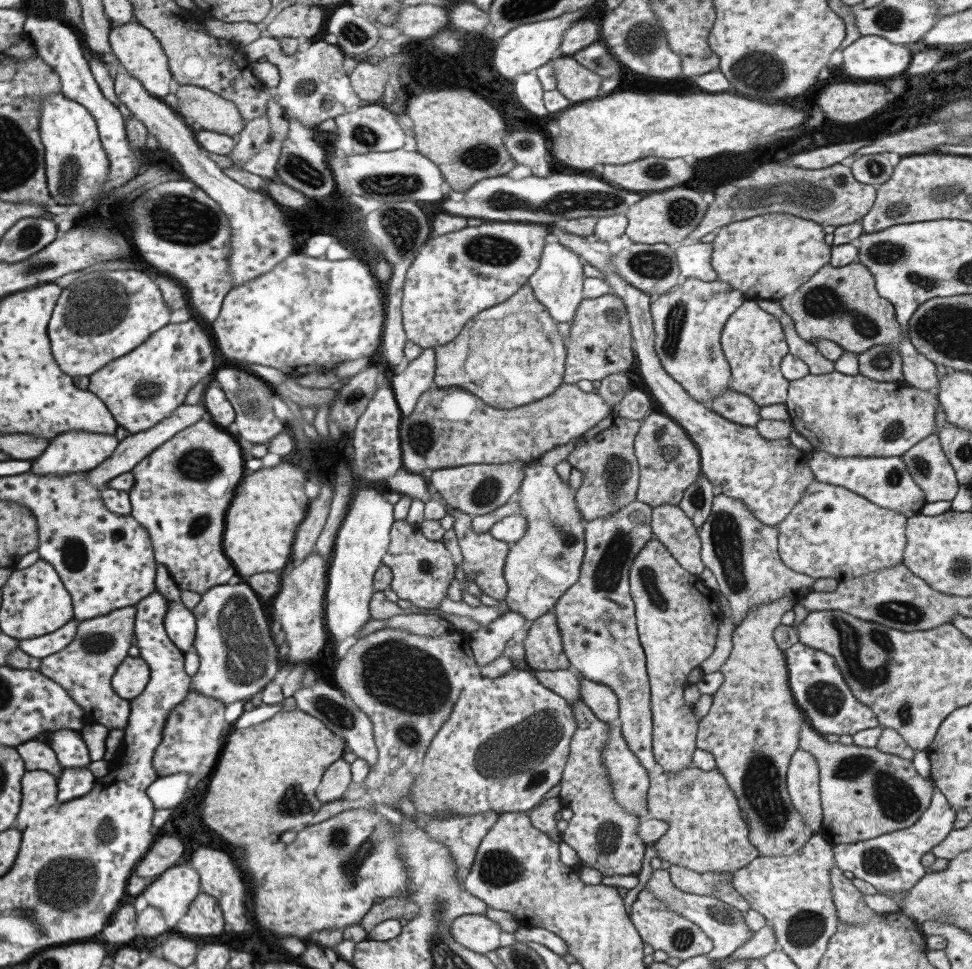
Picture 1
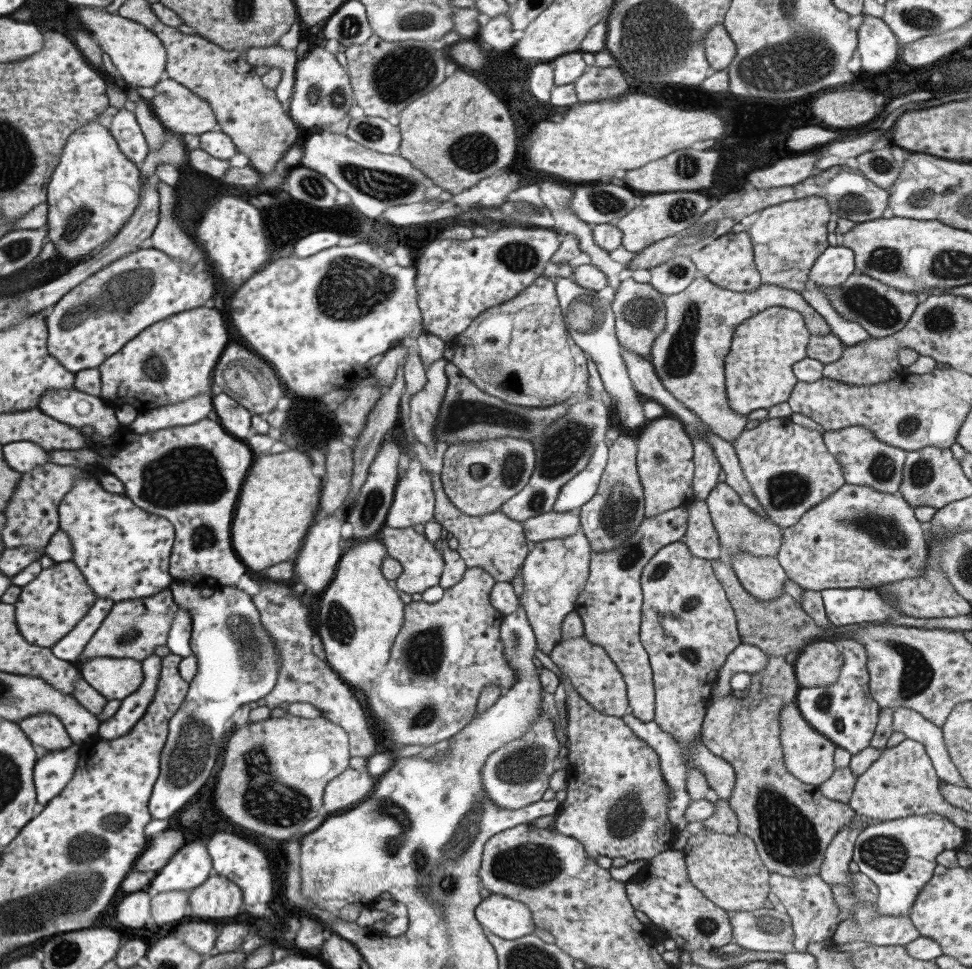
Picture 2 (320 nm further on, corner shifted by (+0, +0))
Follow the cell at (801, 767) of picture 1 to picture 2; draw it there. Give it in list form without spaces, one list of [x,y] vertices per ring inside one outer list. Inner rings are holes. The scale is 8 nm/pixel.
[[[789,702],[789,706],[785,706],[781,710],[779,741],[781,742],[783,765],[794,778],[797,778],[797,781],[803,785],[818,787],[827,778],[831,777],[833,770],[835,770],[835,766],[833,766],[833,751],[836,746],[825,736],[821,736],[821,734],[810,728],[809,724],[801,718],[801,714],[799,714],[794,702]]]

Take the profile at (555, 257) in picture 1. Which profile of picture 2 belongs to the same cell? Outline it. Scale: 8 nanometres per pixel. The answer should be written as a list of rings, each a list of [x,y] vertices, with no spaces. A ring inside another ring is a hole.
[[[556,277],[554,290],[558,306],[565,321],[565,328],[574,343],[584,352],[585,356],[593,360],[594,366],[606,394],[615,406],[615,416],[622,432],[640,430],[649,420],[643,414],[643,407],[639,393],[632,387],[632,382],[623,363],[620,344],[614,330],[614,314],[612,311],[613,292],[608,286],[601,291],[581,288],[571,277]]]

